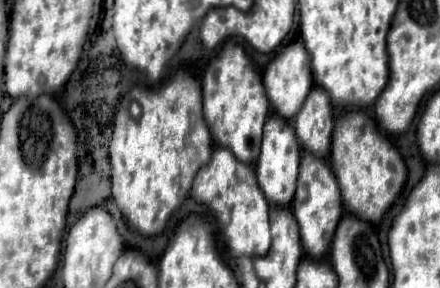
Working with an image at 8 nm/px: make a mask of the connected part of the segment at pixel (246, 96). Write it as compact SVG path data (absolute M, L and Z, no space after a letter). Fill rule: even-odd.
M225 44L221 52L207 64L203 74L203 112L213 134L213 142L229 148L237 160L253 164L261 146L263 122L269 116L269 100L251 58L241 44Z

